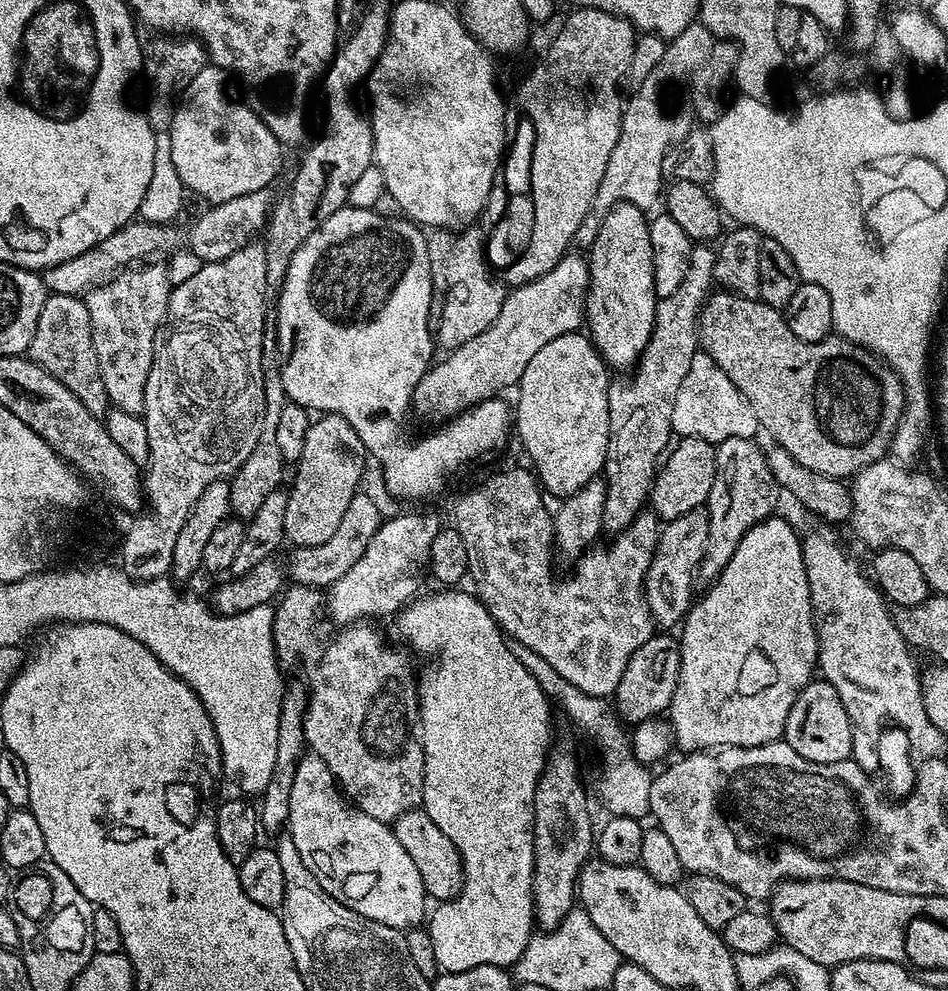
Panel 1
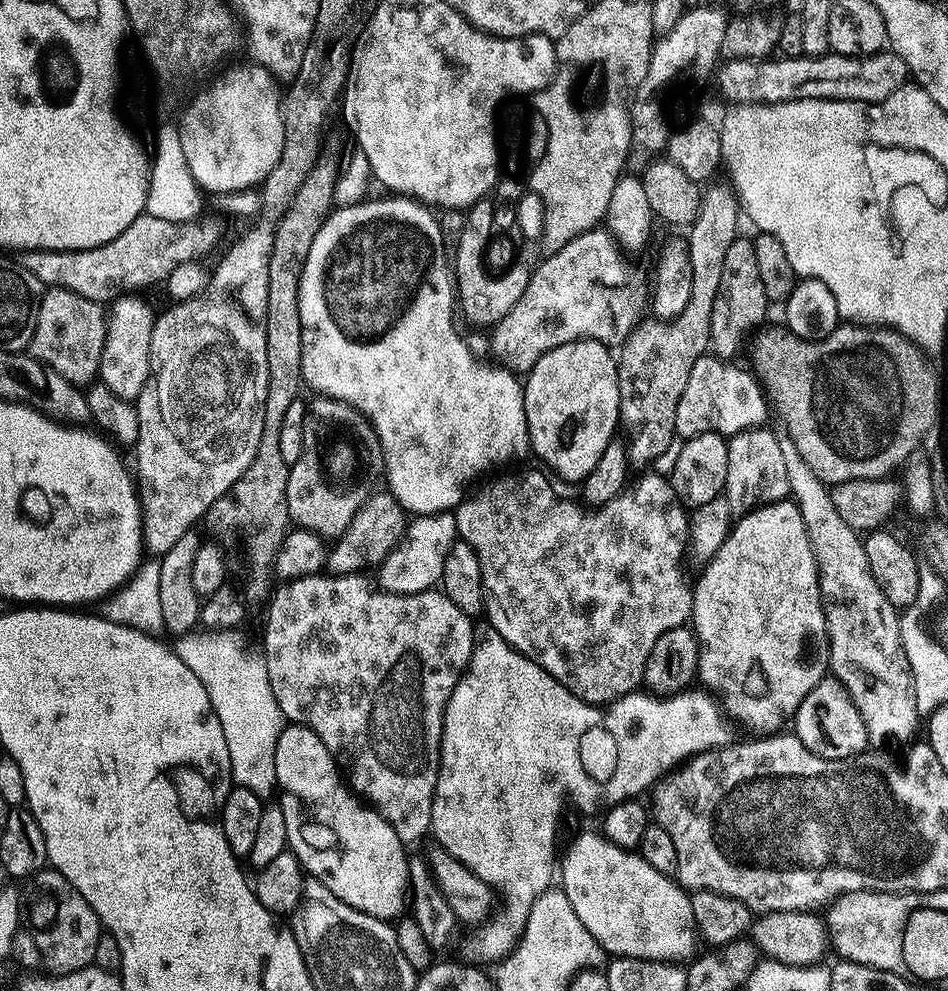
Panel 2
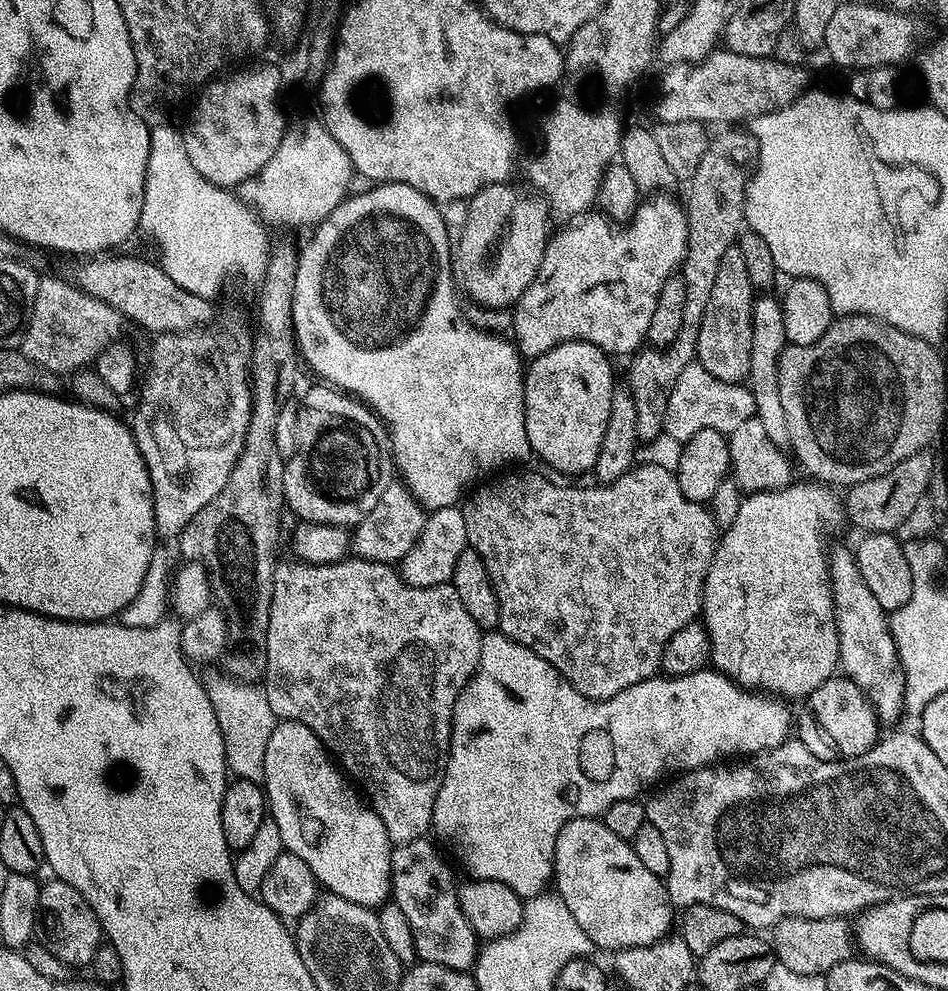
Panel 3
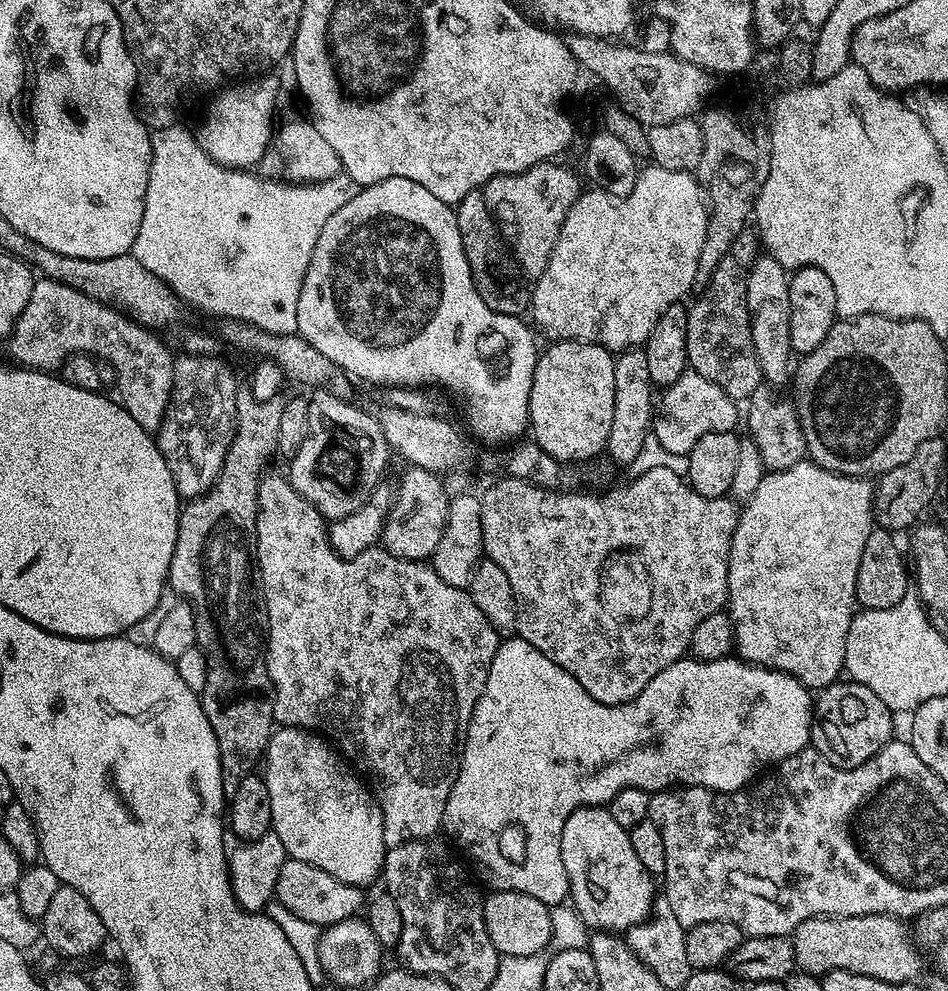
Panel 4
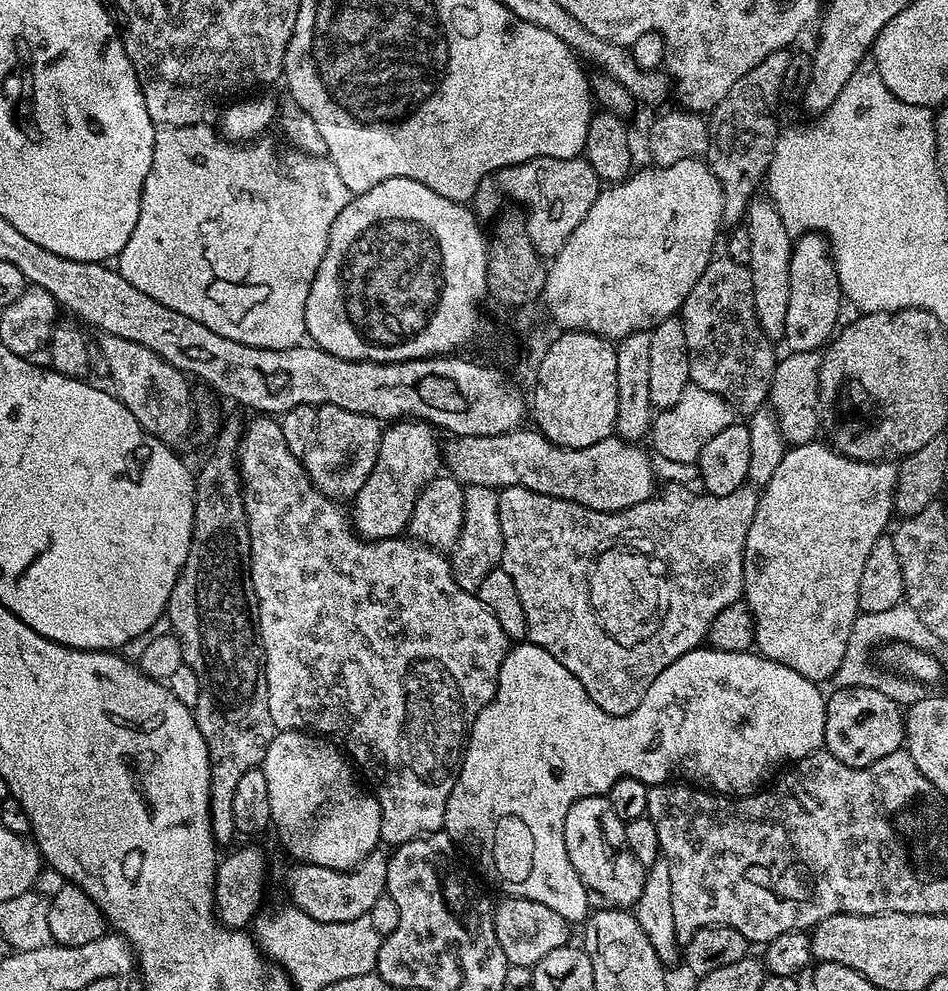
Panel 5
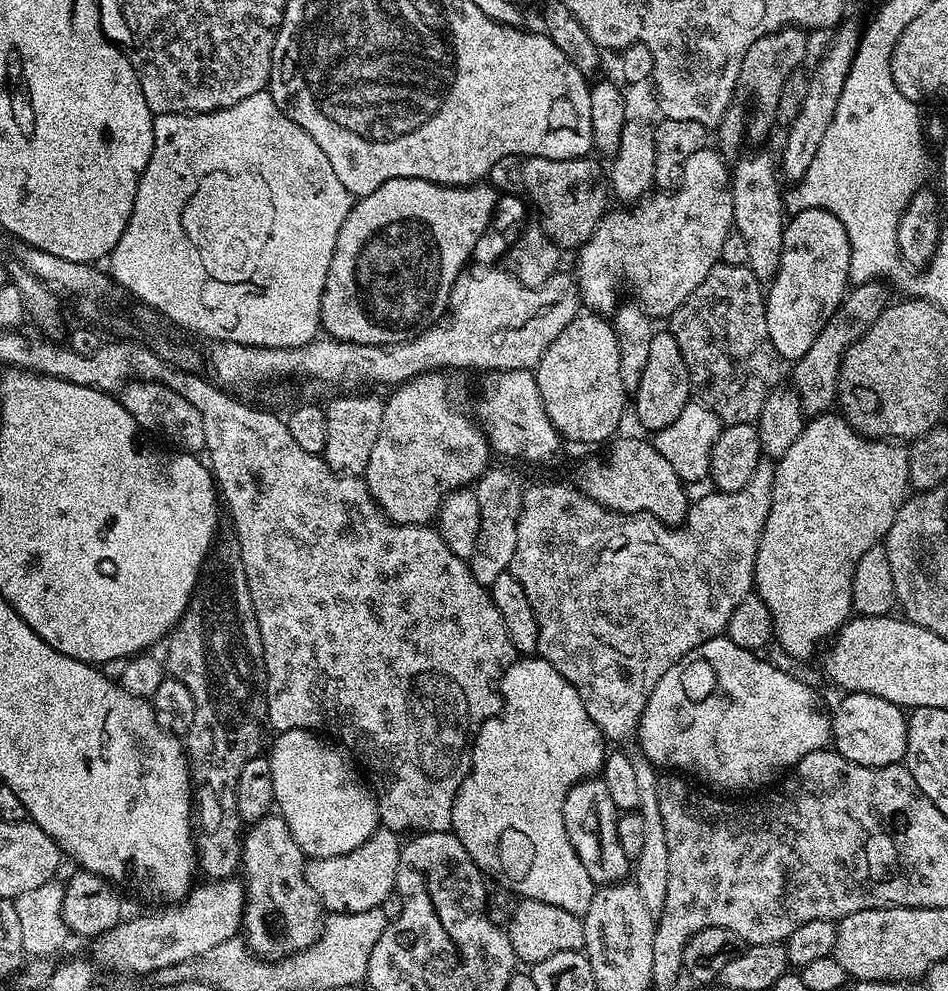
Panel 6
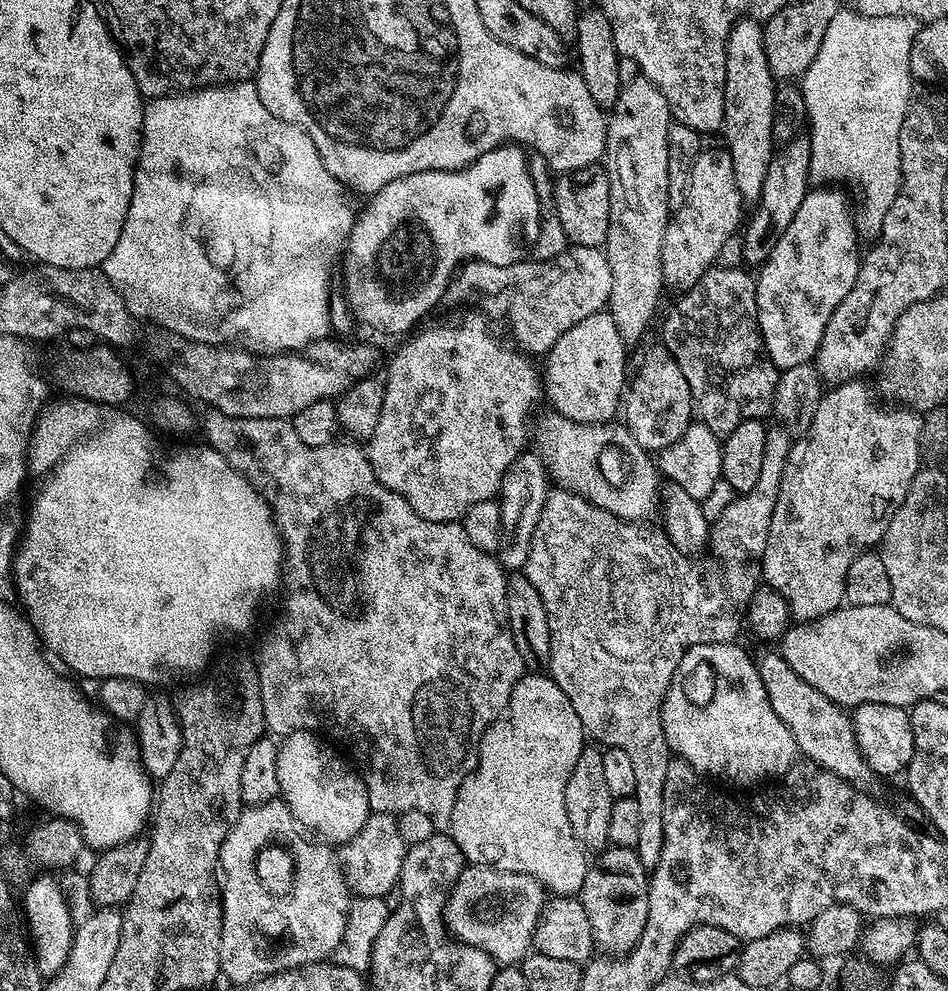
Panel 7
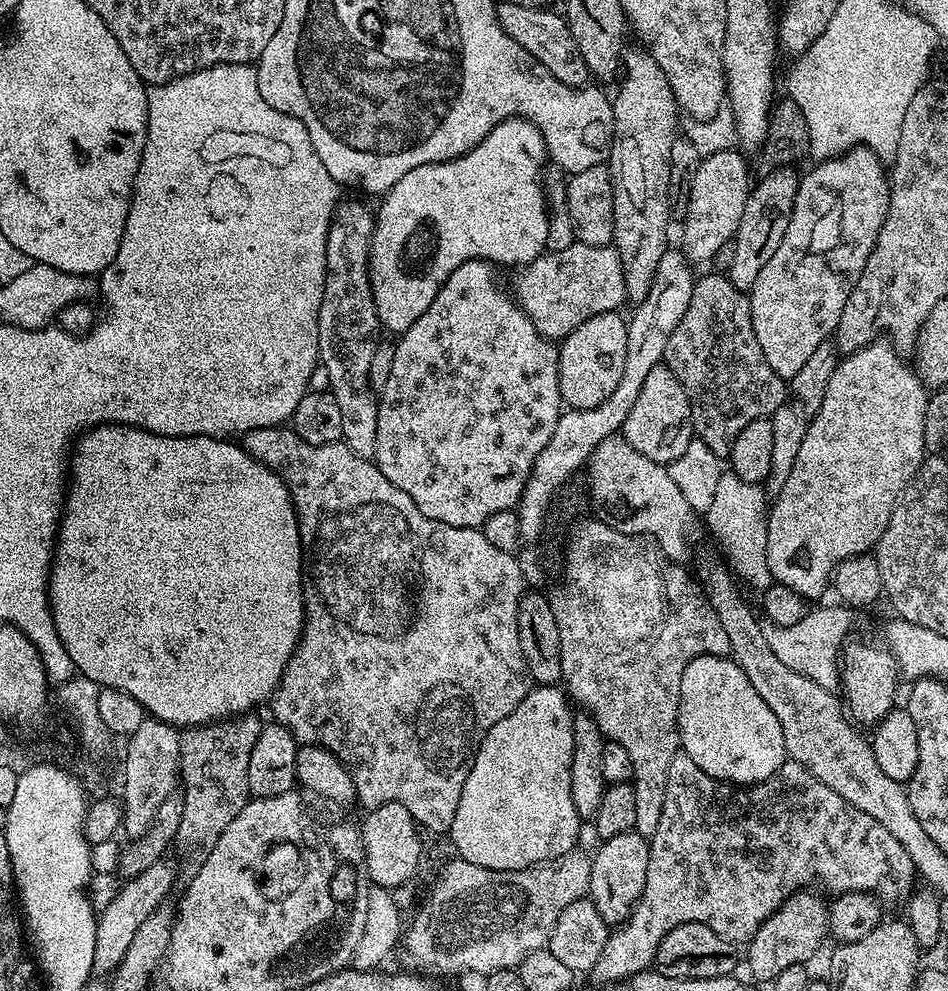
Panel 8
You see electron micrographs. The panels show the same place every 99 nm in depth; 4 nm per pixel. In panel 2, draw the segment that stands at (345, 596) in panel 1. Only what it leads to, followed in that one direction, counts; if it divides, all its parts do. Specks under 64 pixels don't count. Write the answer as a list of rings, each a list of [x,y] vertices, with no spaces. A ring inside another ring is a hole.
[[[451,511],[437,512],[435,516],[416,516],[405,527],[400,541],[378,565],[379,587],[394,594],[418,594],[435,589],[442,578],[442,566],[450,546],[456,541],[456,518]]]

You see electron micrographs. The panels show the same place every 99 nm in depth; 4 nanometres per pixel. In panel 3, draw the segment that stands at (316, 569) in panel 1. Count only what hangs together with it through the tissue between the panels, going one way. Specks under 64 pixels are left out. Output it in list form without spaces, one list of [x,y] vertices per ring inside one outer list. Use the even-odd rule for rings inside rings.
[[[393,482],[382,490],[382,498],[378,498],[378,506],[366,514],[359,524],[355,525],[350,536],[350,552],[353,557],[395,565],[404,559],[407,552],[412,549],[414,542],[424,529],[426,509],[414,498],[412,491],[403,482]]]

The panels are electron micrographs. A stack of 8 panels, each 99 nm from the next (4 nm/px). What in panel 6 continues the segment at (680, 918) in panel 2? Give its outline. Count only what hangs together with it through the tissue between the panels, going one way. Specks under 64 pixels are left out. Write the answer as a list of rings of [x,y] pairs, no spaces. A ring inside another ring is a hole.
[[[589,778],[581,780],[568,791],[564,803],[564,825],[566,834],[582,862],[586,866],[586,874],[590,874],[593,885],[607,886],[627,881],[630,876],[630,858],[626,855],[620,841],[620,826],[618,823],[618,809],[614,806],[614,798],[610,798],[610,790],[606,790],[603,778]]]

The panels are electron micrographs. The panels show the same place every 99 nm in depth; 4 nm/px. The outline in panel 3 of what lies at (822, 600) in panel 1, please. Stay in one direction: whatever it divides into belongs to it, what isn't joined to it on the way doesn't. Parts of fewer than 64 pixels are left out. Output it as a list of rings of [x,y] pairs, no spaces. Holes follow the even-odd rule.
[[[760,294],[752,302],[752,341],[750,342],[750,374],[746,386],[756,403],[755,419],[762,422],[766,434],[776,446],[787,449],[790,445],[790,430],[786,426],[786,410],[782,410],[780,393],[780,355],[788,347],[784,306],[772,294]],[[851,547],[831,549],[828,552],[828,577],[832,583],[832,601],[834,602],[834,614],[836,615],[836,629],[838,630],[838,650],[840,651],[839,667],[843,675],[853,680],[862,690],[862,694],[876,711],[877,721],[892,724],[899,718],[904,709],[904,672],[900,664],[899,652],[895,646],[895,640],[891,634],[889,613],[874,598],[866,582],[862,582],[862,572],[858,570],[855,551]]]

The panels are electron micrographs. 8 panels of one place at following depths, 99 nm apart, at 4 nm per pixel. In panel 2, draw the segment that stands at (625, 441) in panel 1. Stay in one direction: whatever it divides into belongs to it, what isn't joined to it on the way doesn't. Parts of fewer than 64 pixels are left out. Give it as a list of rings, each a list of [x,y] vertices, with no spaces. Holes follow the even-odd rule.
[[[729,187],[712,188],[703,193],[700,209],[696,215],[696,221],[690,225],[686,232],[686,239],[688,241],[688,249],[690,250],[690,302],[686,302],[686,307],[683,308],[682,314],[678,314],[673,320],[658,320],[655,318],[647,318],[635,325],[632,333],[624,337],[623,344],[619,345],[618,351],[615,353],[616,357],[616,374],[618,376],[618,394],[620,395],[620,422],[619,427],[622,429],[623,439],[626,441],[626,453],[629,465],[633,469],[644,468],[647,464],[652,464],[668,447],[671,446],[672,440],[676,436],[676,427],[674,426],[674,414],[678,410],[678,398],[682,398],[682,390],[686,390],[686,378],[690,378],[690,370],[694,370],[694,362],[702,355],[709,351],[710,341],[712,335],[710,334],[710,322],[712,321],[712,307],[714,306],[714,298],[718,294],[718,282],[722,278],[722,261],[726,258],[726,250],[730,246],[730,242],[738,239],[738,232],[736,232],[736,212],[738,216],[738,201]]]

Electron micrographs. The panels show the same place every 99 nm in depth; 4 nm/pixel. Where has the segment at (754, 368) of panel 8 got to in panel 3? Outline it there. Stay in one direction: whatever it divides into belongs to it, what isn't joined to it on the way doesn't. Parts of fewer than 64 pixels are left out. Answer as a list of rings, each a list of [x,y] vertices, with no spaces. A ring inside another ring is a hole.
[[[733,246],[722,254],[722,262],[718,262],[718,275],[714,278],[714,290],[710,290],[710,299],[706,301],[706,310],[702,314],[702,322],[696,333],[696,360],[714,378],[722,378],[722,382],[744,384],[750,374],[750,342],[752,341],[752,302],[754,289],[750,282],[750,274],[746,270],[746,258],[742,258],[742,250]]]

